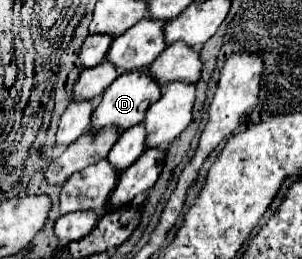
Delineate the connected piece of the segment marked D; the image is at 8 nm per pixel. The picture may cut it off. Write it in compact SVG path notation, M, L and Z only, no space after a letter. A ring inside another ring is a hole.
M140 69L140 71L126 71L122 73L104 93L100 105L94 109L94 115L92 115L92 129L98 131L102 127L108 127L108 125L116 125L120 131L132 127L132 125L138 125L144 121L144 115L146 115L146 109L156 103L162 95L162 89L160 85L156 83L156 79L152 79L152 75L148 75L148 69Z

